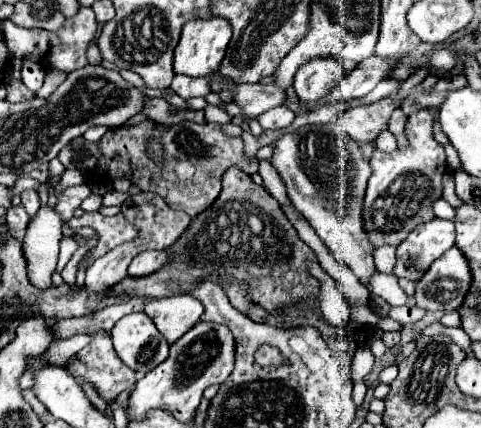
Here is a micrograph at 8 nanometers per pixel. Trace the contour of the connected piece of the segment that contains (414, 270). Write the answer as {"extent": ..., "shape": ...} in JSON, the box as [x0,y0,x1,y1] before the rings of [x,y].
{"extent":[393,218,455,280],"shape":[[[431,218],[425,224],[415,226],[411,234],[397,246],[397,262],[393,274],[397,278],[421,280],[433,260],[447,252],[455,244],[453,220]]]}

